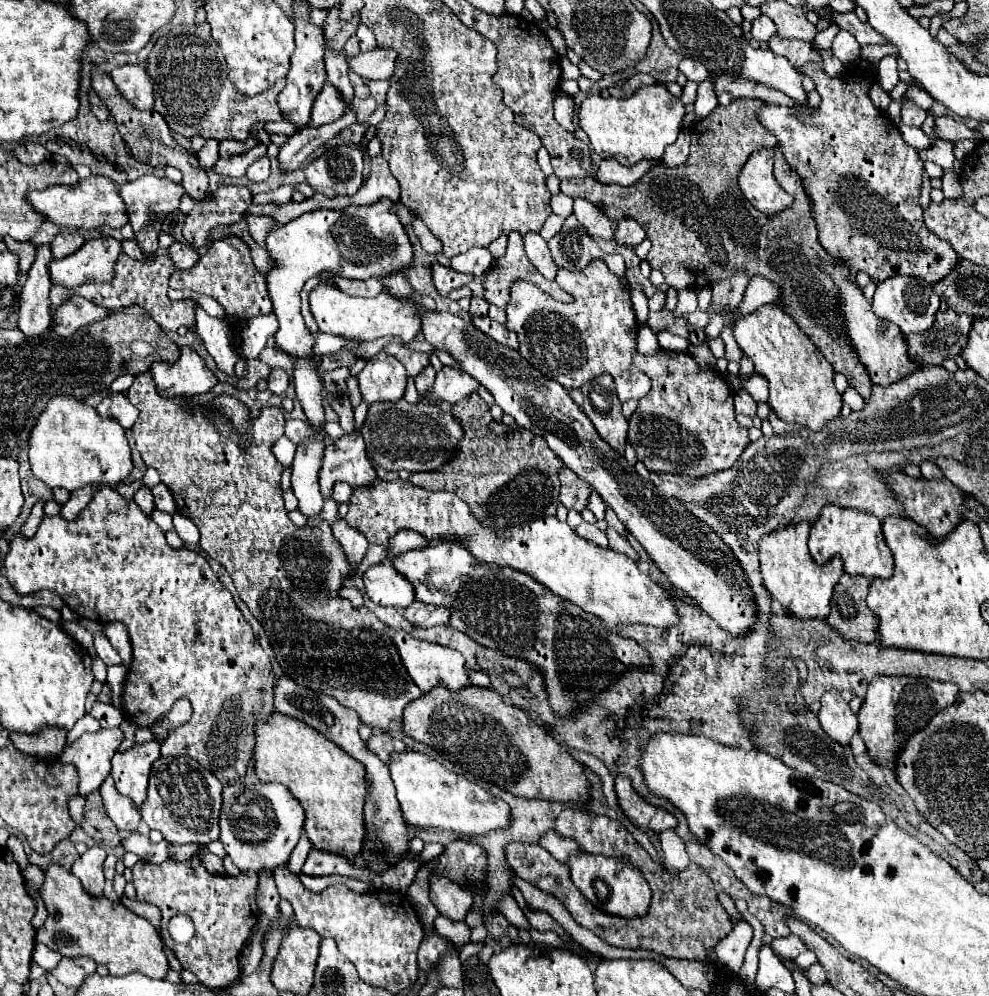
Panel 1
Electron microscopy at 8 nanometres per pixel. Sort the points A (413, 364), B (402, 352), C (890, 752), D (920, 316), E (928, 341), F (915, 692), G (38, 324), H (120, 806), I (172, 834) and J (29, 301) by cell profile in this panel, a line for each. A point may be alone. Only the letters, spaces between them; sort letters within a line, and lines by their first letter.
A B
C F
D
E
G J
H
I

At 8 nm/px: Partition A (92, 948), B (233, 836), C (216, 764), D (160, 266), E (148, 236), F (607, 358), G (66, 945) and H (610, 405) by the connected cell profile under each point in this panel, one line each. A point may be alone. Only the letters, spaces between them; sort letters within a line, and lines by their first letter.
A G
B
C
D
E
F
H

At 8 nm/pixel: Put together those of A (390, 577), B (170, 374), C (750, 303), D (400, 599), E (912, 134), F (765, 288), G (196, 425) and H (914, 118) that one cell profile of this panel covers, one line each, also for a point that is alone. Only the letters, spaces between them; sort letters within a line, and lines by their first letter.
A D
B
C F
E
G
H

